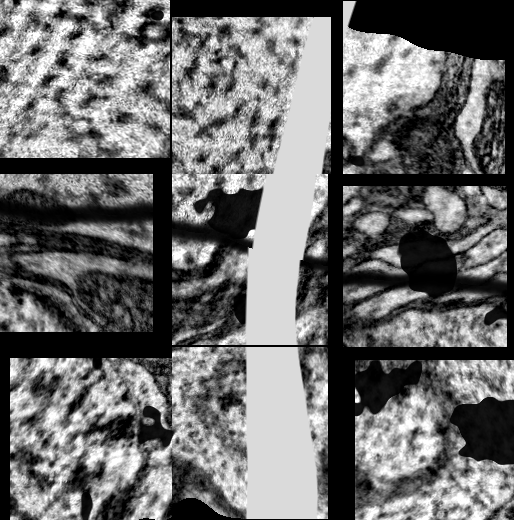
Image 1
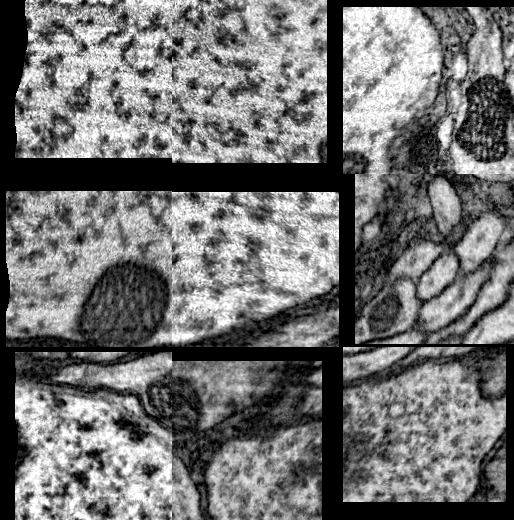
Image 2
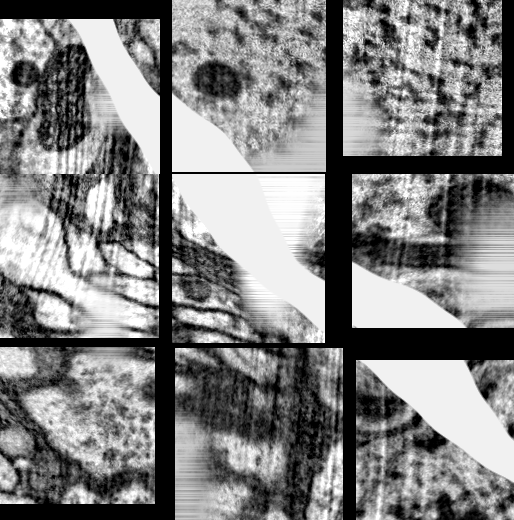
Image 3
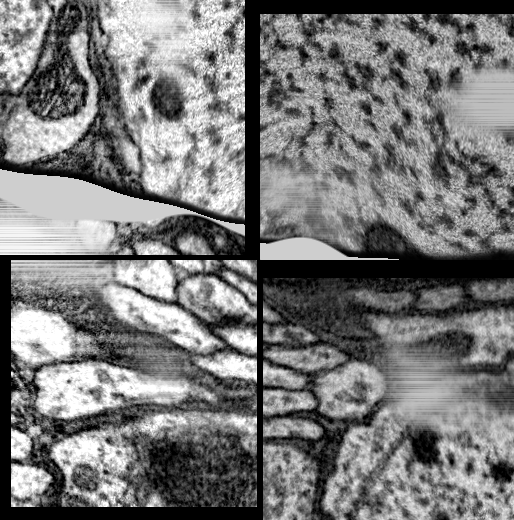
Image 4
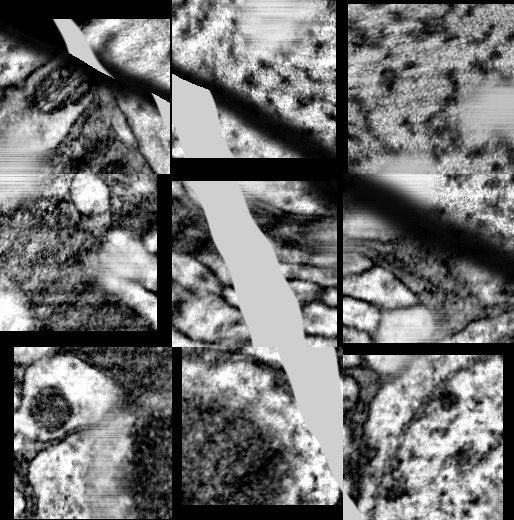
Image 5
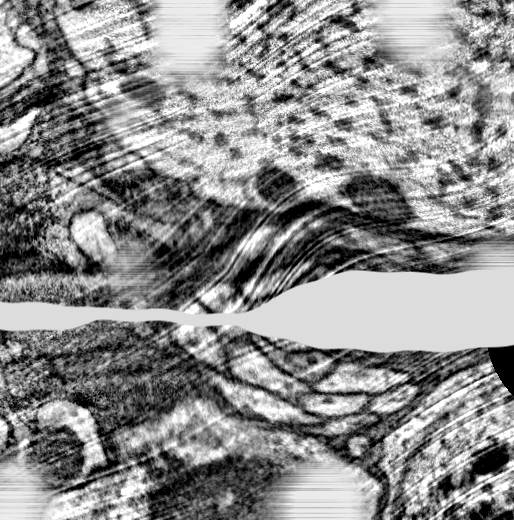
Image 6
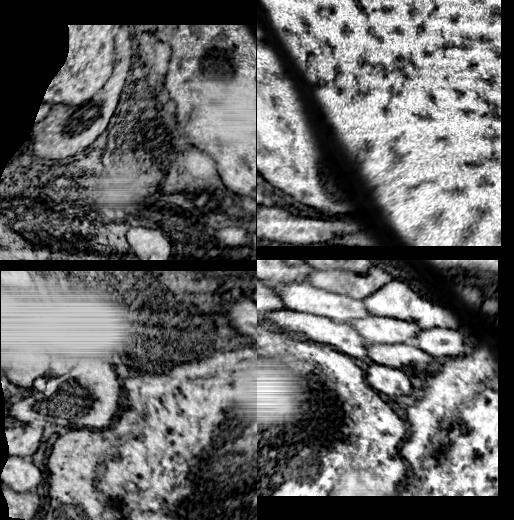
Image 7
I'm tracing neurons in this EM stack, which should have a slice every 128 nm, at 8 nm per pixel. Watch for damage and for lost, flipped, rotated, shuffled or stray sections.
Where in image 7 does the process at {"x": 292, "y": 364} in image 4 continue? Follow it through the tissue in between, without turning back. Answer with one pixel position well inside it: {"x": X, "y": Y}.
{"x": 395, "y": 300}

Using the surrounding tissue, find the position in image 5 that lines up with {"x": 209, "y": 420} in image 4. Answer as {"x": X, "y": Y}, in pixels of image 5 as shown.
{"x": 188, "y": 409}

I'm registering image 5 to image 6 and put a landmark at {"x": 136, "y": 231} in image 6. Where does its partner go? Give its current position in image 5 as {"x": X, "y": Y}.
{"x": 126, "y": 202}

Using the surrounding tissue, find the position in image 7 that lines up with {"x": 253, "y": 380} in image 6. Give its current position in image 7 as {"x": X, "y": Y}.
{"x": 276, "y": 298}

